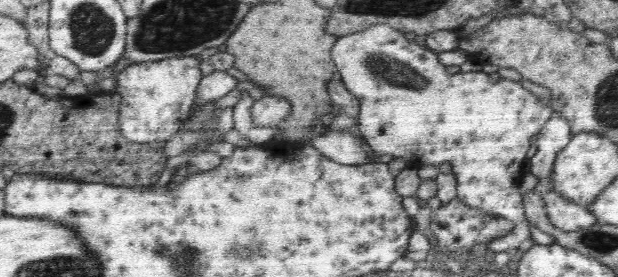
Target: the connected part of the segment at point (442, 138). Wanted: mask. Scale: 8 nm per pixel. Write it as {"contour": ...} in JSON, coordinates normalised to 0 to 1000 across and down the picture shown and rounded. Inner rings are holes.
{"contour":[[[612,87],[594,97],[589,112],[579,119],[563,123],[549,134],[540,162],[536,170],[537,224],[547,264],[553,271],[553,300],[560,325],[570,343],[574,343],[584,372],[584,408],[576,430],[581,458],[584,495],[602,534],[610,560],[634,560],[634,574],[654,574],[660,603],[678,603],[686,596],[709,599],[714,588],[731,588],[730,628],[709,628],[704,643],[709,668],[707,711],[715,736],[722,740],[738,708],[739,718],[754,733],[756,744],[773,751],[775,758],[799,773],[806,783],[819,787],[832,801],[832,827],[806,863],[793,863],[786,884],[799,910],[819,906],[820,899],[838,895],[841,877],[848,877],[858,856],[858,805],[850,787],[850,755],[846,751],[846,708],[840,697],[841,657],[846,646],[846,614],[854,574],[851,552],[858,538],[858,509],[864,487],[871,487],[877,473],[877,458],[887,440],[887,430],[896,415],[892,372],[879,372],[867,347],[861,343],[858,329],[851,325],[840,296],[812,285],[804,264],[782,264],[767,260],[748,264],[748,256],[722,256],[718,238],[707,206],[704,188],[697,177],[686,177],[673,152],[660,152],[654,123],[636,97]]]}

